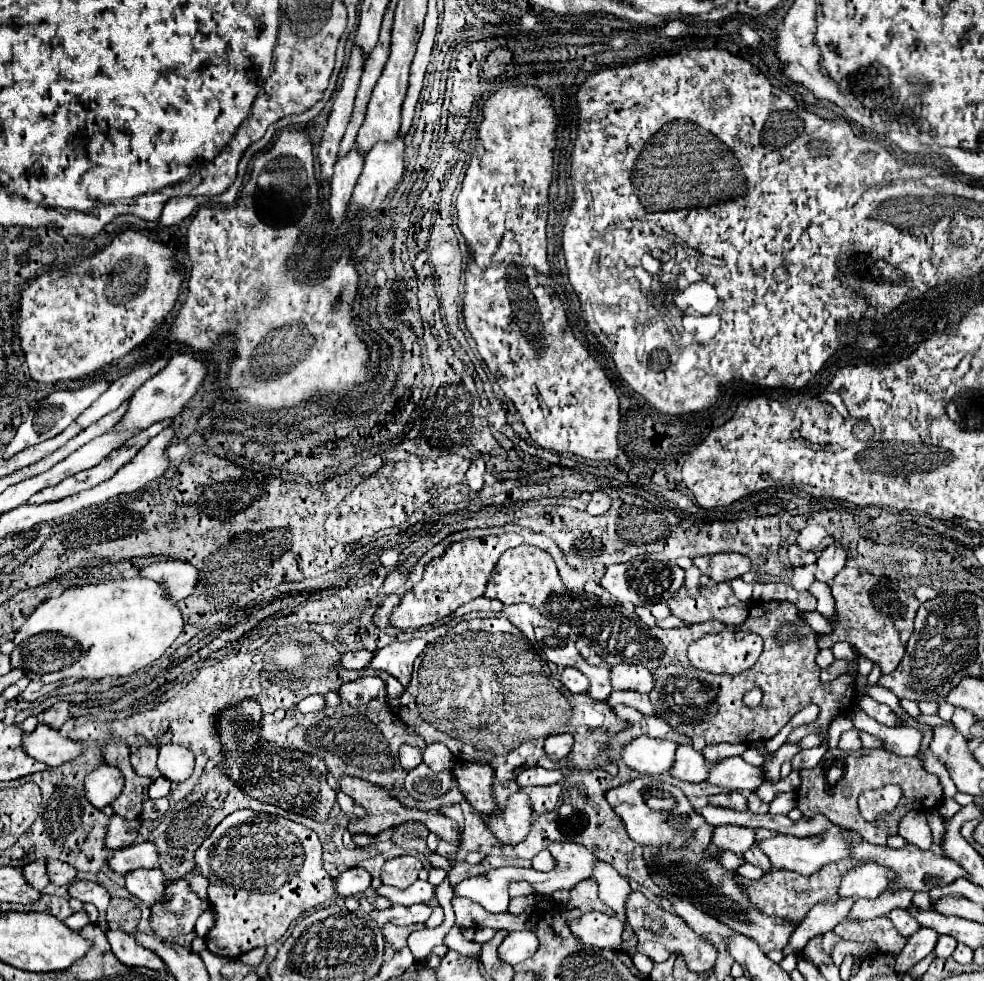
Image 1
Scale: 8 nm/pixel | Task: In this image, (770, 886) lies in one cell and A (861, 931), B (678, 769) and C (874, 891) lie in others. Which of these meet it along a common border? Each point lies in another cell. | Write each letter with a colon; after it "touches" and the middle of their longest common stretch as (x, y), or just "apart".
A: apart
B: apart
C: touches (838, 885)

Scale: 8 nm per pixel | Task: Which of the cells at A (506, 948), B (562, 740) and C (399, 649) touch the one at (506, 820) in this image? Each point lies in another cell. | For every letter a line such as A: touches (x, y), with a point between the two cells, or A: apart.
A: apart
B: apart
C: apart

